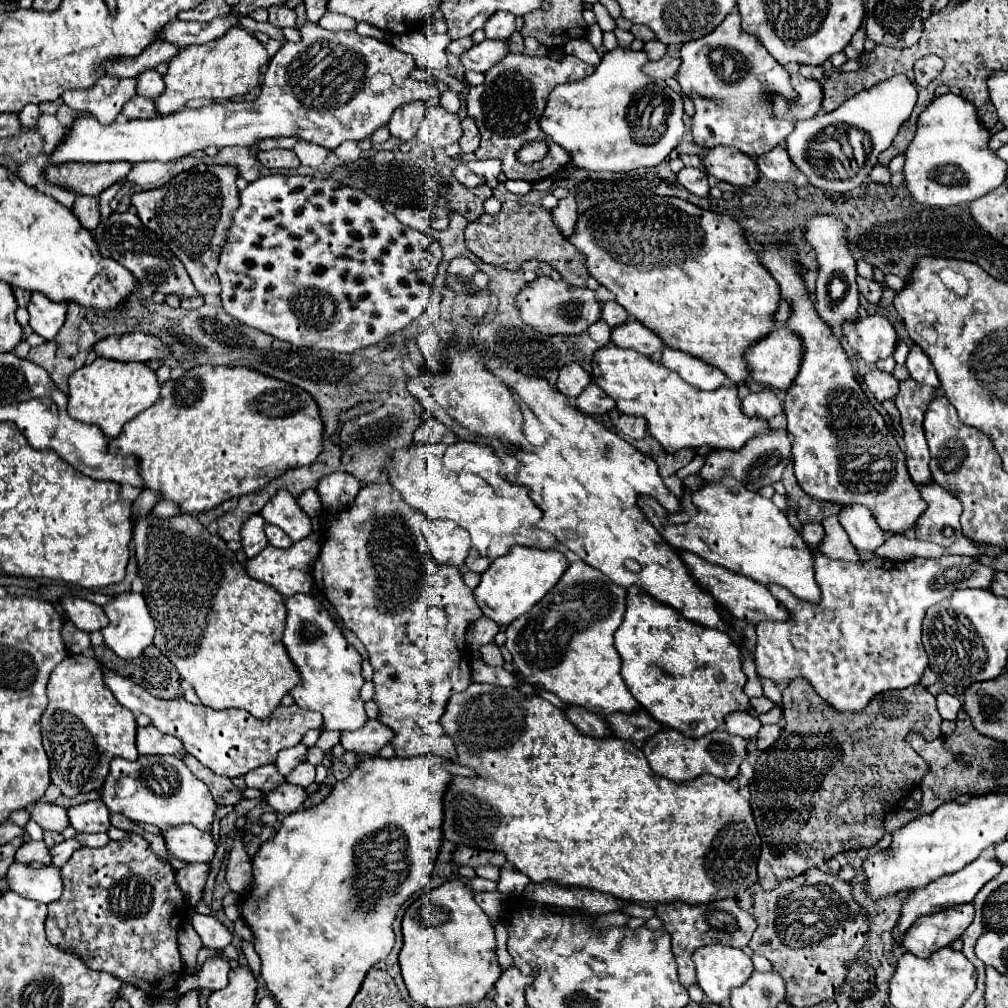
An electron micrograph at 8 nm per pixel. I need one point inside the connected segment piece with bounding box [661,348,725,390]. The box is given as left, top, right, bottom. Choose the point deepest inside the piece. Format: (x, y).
(693, 371)

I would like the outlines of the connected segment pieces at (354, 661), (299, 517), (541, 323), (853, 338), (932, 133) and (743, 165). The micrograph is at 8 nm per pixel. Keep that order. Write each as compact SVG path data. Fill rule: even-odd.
M295 594L285 600L287 624L283 644L291 662L299 672L299 684L291 688L295 704L303 710L323 714L327 730L355 730L367 722L365 702L359 696L361 682L361 654L347 644L335 622L329 618L319 600L307 594Z
M277 490L277 494L261 508L259 514L267 524L279 526L293 542L311 534L311 518L287 490Z
M547 276L535 278L523 290L519 290L515 306L519 308L523 322L541 334L581 334L599 320L599 302L595 292L589 288L575 288L563 280L555 282Z
M881 314L859 316L855 322L843 324L843 338L867 364L891 356L897 344L895 328Z
M937 96L917 118L917 132L905 152L905 186L915 202L927 206L967 204L1005 182L1007 164L987 148L989 130L977 120L975 106L961 96Z
M715 146L703 158L703 166L707 174L717 180L725 180L733 186L753 186L757 180L757 164L751 156L743 156L743 152L727 146Z

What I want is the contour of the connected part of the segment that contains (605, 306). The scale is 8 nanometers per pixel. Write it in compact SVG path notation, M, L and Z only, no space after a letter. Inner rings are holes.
M603 302L603 304L601 304L601 318L603 318L611 328L615 328L615 326L623 324L623 322L629 318L629 314L627 314L625 308L619 306L617 302Z

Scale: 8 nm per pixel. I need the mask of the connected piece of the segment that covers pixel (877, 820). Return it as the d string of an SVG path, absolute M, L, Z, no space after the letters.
M797 678L783 690L783 714L787 722L783 734L775 744L761 752L757 760L815 760L815 764L755 764L755 776L749 784L749 790L839 792L839 796L799 796L795 804L779 804L779 808L771 808L771 812L767 812L767 808L759 808L759 812L753 812L753 816L759 816L755 824L763 840L757 864L759 884L767 890L775 888L779 880L797 876L807 868L823 866L831 856L839 852L861 846L875 846L885 834L883 822L891 804L897 804L901 798L911 794L911 790L927 772L927 762L911 748L905 738L911 732L919 732L925 740L935 740L941 736L939 726L943 722L935 706L935 696L923 684L877 694L861 712L841 712L827 704L819 694L815 694L813 686L807 680Z

